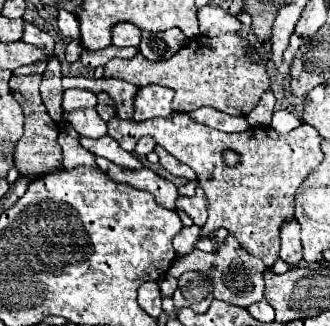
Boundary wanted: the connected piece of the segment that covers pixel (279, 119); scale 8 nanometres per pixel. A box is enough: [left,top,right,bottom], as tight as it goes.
[272,110,302,134]

